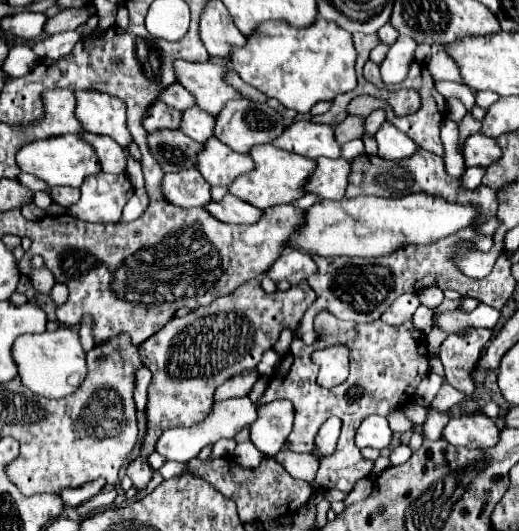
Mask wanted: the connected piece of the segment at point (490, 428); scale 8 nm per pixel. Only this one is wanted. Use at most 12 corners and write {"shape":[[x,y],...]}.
{"shape":[[488,415],[452,417],[444,439],[456,447],[496,445],[500,429]]}

